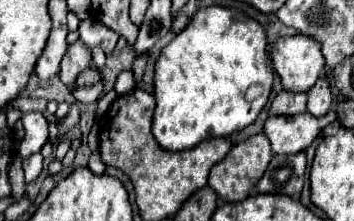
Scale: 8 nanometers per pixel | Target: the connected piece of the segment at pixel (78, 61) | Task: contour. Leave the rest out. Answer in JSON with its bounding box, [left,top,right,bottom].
[59,40,91,86]

